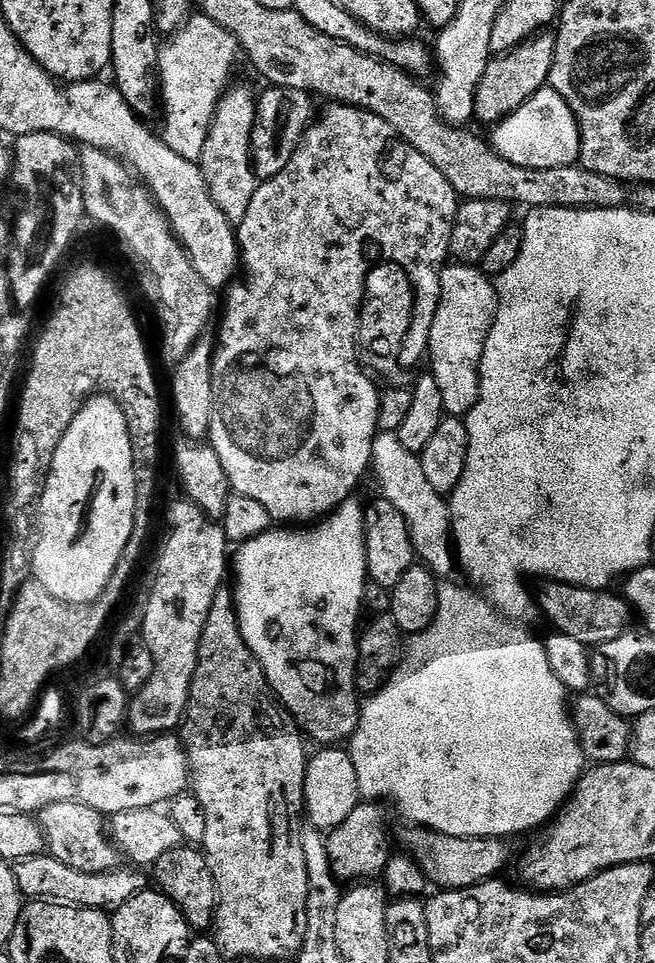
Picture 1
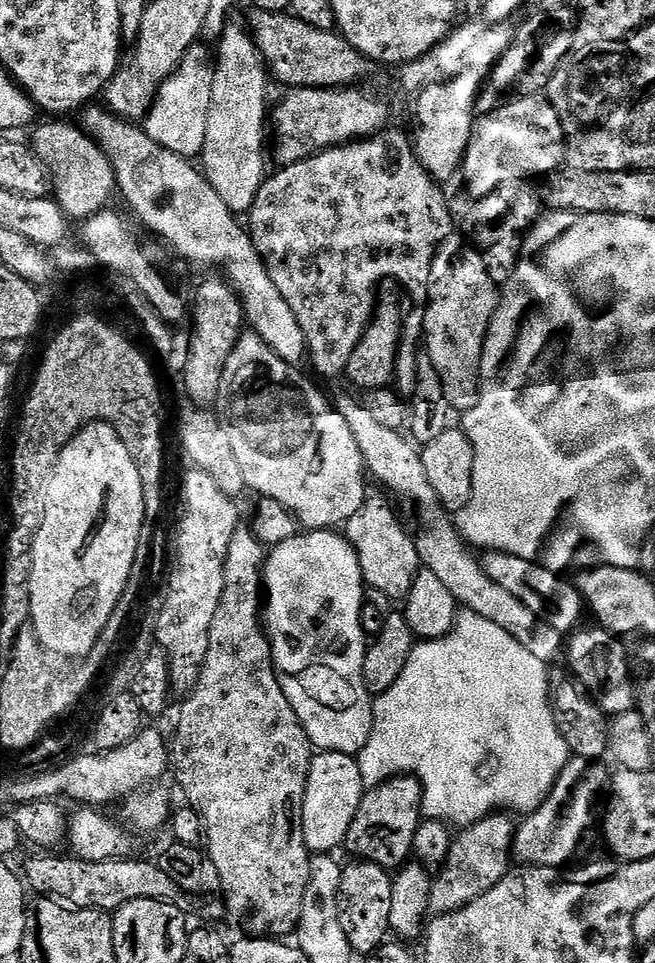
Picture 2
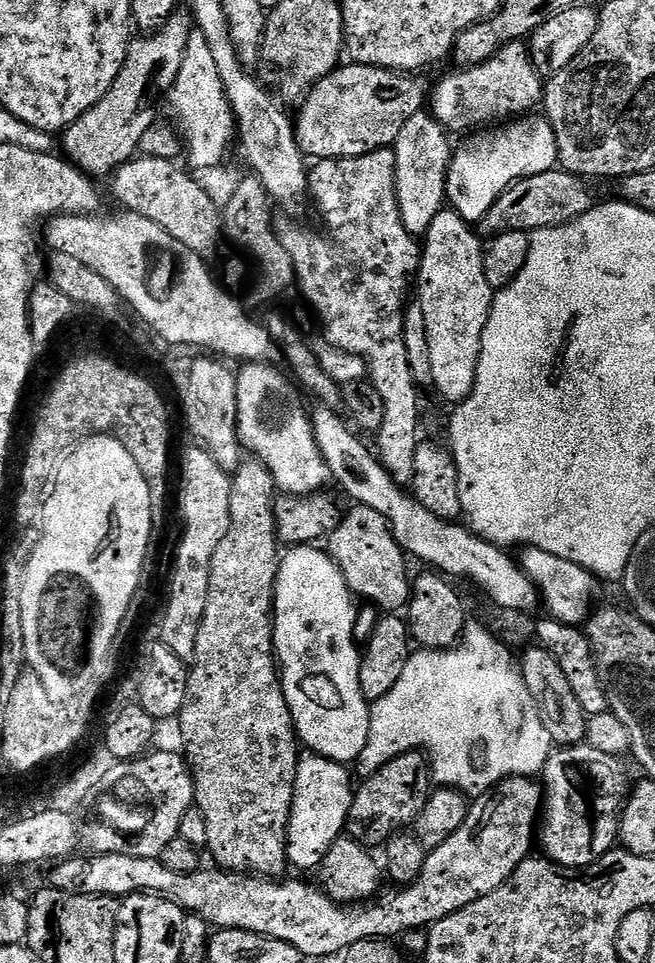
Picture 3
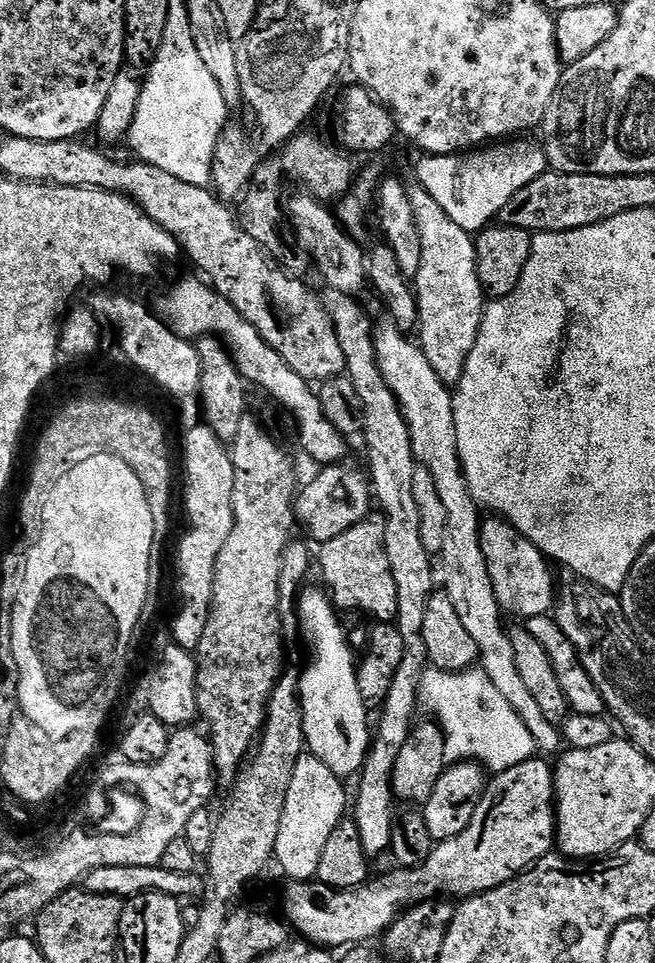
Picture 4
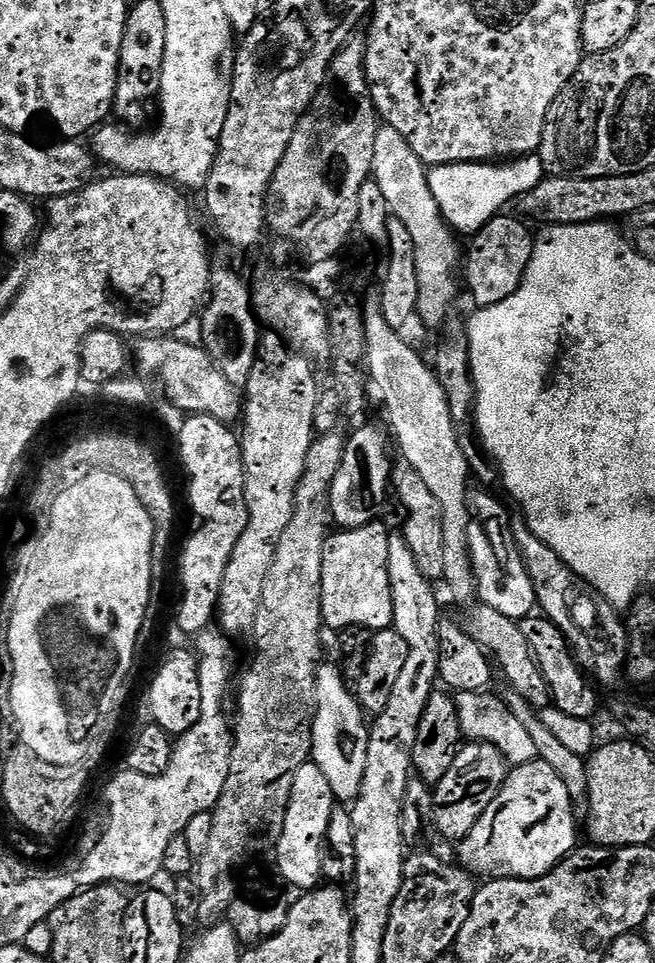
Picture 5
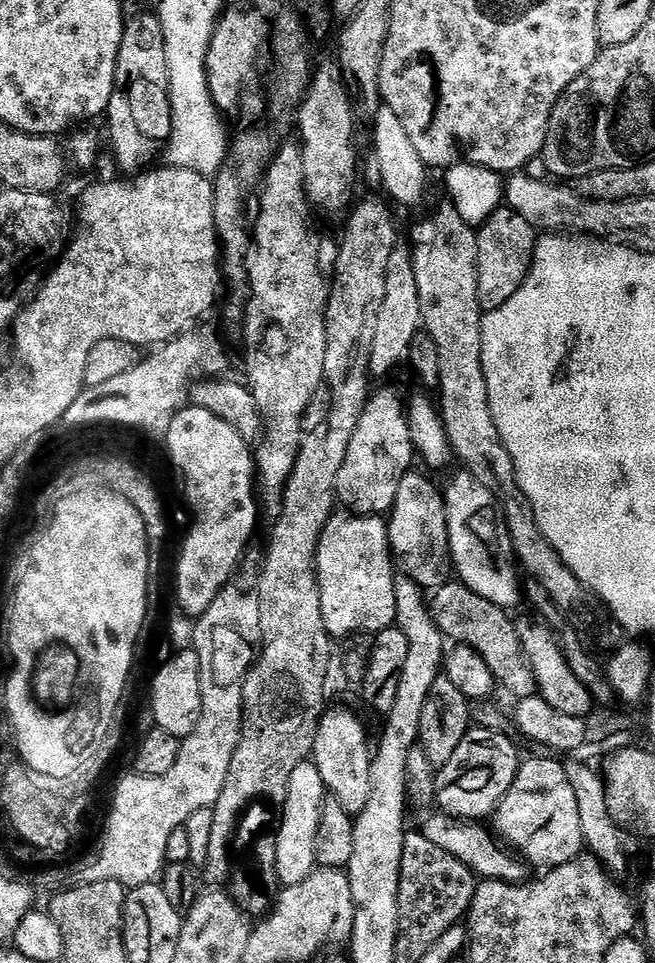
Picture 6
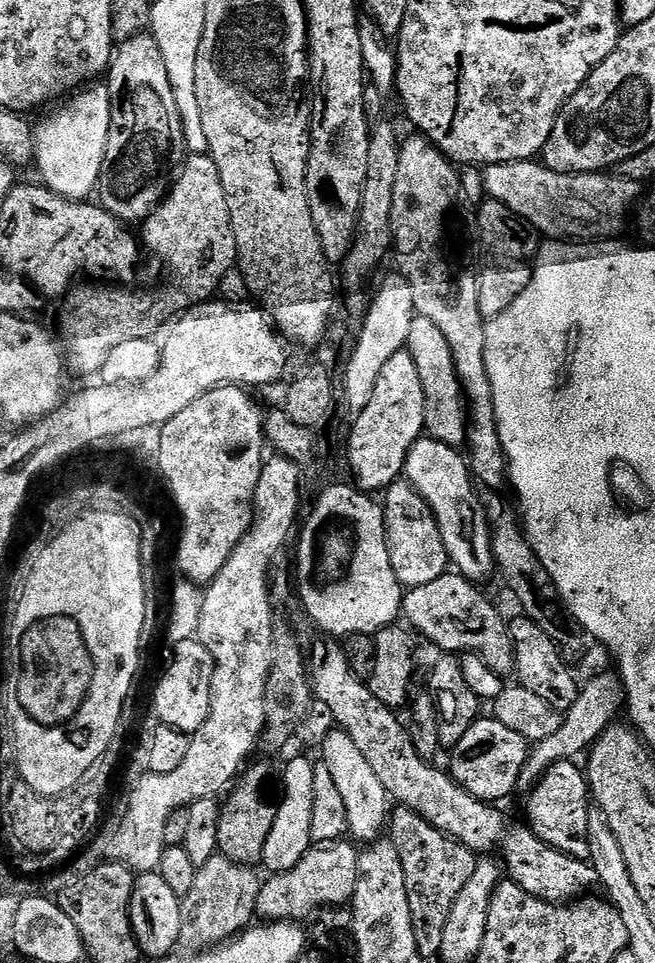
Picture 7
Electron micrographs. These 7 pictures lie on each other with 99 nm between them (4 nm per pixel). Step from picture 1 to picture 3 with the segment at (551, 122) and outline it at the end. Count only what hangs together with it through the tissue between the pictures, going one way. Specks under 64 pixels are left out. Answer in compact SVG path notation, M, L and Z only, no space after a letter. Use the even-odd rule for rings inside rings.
M528 114L503 126L469 135L465 139L469 140L453 151L445 182L446 200L451 211L463 220L479 222L486 210L490 210L496 199L517 180L550 172L557 167L560 155L554 130L543 115L536 115Z

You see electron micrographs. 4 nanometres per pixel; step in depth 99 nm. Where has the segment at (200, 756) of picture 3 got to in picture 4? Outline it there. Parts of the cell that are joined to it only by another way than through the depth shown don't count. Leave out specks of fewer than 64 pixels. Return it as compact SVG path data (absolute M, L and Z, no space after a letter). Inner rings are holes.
M244 415L237 437L230 443L234 466L234 526L214 566L210 618L206 622L206 634L202 634L202 642L195 650L198 657L198 713L208 723L206 732L212 741L212 764L216 768L219 783L224 786L231 785L253 751L260 729L264 726L268 699L286 668L286 629L280 615L278 578L282 570L282 554L290 543L288 531L294 528L294 501L298 491L296 468L287 450L252 416Z

